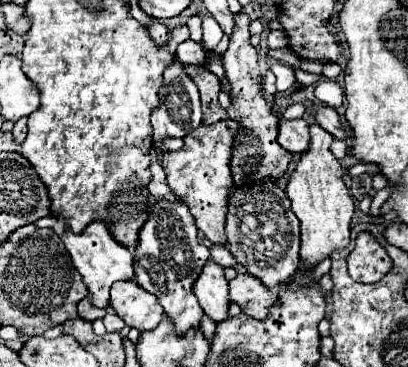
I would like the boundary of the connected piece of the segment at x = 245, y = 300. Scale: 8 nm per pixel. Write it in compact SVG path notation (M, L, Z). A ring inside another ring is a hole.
M240 272L234 280L228 282L230 286L230 302L238 304L244 314L262 320L266 316L266 308L274 302L274 290L264 288L254 276Z

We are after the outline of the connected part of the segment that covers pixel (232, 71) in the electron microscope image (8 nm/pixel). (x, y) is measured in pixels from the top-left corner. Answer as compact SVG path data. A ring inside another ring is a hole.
M246 12L234 14L234 30L230 34L230 46L222 56L226 78L232 82L232 106L228 108L228 116L232 120L238 120L240 126L250 132L250 136L238 136L236 152L232 152L230 168L232 168L232 178L234 178L236 186L258 182L264 176L268 176L268 178L284 176L286 170L288 170L288 164L292 160L292 154L286 152L276 142L278 112L262 96L262 90L260 90L262 76L260 76L260 70L258 70L258 62L256 62L258 60L256 50L250 44L250 30L248 28L250 28L248 14Z

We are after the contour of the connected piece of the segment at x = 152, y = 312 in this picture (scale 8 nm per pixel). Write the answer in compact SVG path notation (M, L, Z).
M134 280L112 284L110 306L126 322L126 326L138 328L140 332L156 328L164 318L158 298L150 292L144 292L144 288L138 288Z

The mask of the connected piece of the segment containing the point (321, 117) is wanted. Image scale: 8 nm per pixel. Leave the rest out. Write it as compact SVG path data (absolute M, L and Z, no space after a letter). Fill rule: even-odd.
M320 106L320 108L316 108L314 116L316 116L316 122L318 122L326 132L330 132L336 140L346 140L348 130L342 126L340 116L336 114L334 108L330 108L330 106Z

